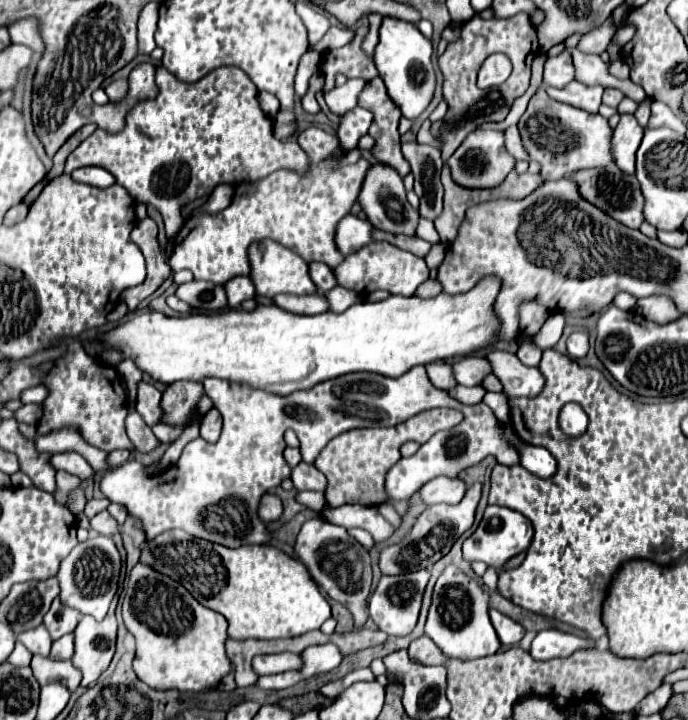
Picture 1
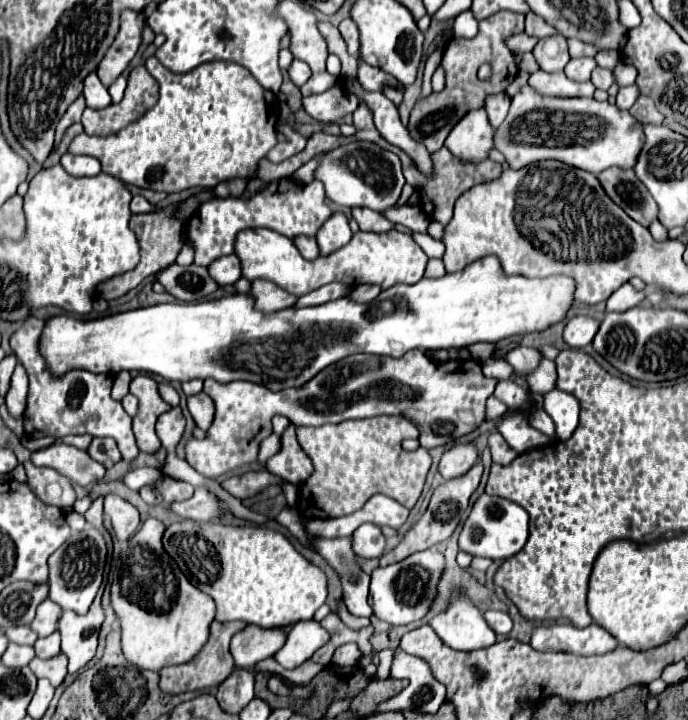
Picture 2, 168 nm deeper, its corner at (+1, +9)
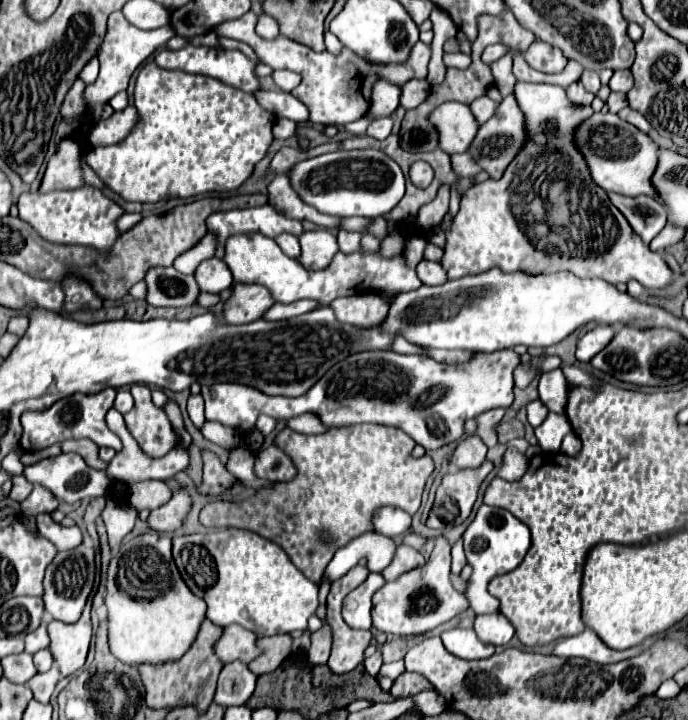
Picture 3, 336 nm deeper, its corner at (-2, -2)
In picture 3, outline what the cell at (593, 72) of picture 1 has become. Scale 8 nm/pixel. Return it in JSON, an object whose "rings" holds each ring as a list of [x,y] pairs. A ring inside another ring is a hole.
{"rings":[[[575,82],[567,88],[567,96],[573,104],[591,104],[595,97],[591,92],[587,92],[583,88],[583,84],[579,84],[579,82]]]}

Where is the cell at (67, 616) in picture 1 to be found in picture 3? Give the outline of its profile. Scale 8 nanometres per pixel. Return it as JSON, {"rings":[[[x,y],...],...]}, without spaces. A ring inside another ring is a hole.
{"rings":[[[47,618],[41,622],[41,626],[35,630],[35,632],[31,632],[31,634],[27,634],[25,636],[25,652],[29,652],[29,654],[35,654],[35,652],[39,652],[39,650],[43,650],[43,648],[47,648],[49,646],[49,636],[47,636]]]}

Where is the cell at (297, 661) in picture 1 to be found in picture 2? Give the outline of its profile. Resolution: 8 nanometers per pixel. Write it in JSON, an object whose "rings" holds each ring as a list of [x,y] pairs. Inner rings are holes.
{"rings":[[[246,625],[240,633],[236,633],[230,641],[230,653],[234,657],[234,665],[238,667],[254,667],[256,661],[272,657],[286,643],[284,627],[264,629],[258,625]]]}

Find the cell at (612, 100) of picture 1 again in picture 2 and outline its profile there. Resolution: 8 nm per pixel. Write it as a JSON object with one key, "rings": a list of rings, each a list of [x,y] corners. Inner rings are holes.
{"rings":[[[596,67],[594,71],[592,71],[592,79],[590,79],[598,89],[608,89],[612,83],[614,83],[614,77],[612,77],[612,71],[608,71],[608,69],[602,69],[602,67]]]}

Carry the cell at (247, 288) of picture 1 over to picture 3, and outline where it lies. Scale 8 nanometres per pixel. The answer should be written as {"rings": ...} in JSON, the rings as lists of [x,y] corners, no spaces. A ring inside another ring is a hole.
{"rings":[[[209,258],[203,260],[199,264],[199,268],[195,270],[195,278],[199,282],[201,292],[211,292],[211,294],[219,294],[227,288],[233,286],[233,276],[231,270],[227,268],[227,264],[219,258]]]}

